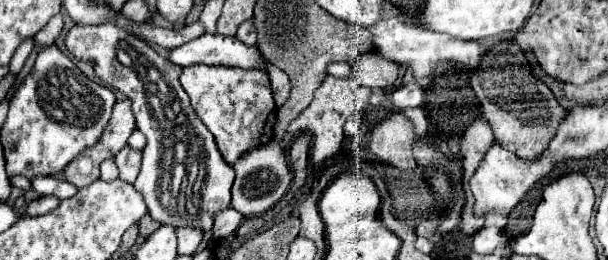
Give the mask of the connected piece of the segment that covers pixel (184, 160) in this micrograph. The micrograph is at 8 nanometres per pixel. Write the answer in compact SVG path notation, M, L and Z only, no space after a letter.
M74 26L66 36L68 52L82 62L90 62L94 66L96 76L116 90L120 90L130 102L136 116L138 130L146 136L146 146L142 150L142 168L134 182L134 188L144 196L150 216L160 224L170 224L176 228L194 226L208 234L214 224L214 216L230 206L230 188L234 182L234 170L224 162L214 136L210 130L198 120L188 96L182 90L180 74L182 66L174 66L164 60L152 46L138 40L136 36L120 30L118 26Z

